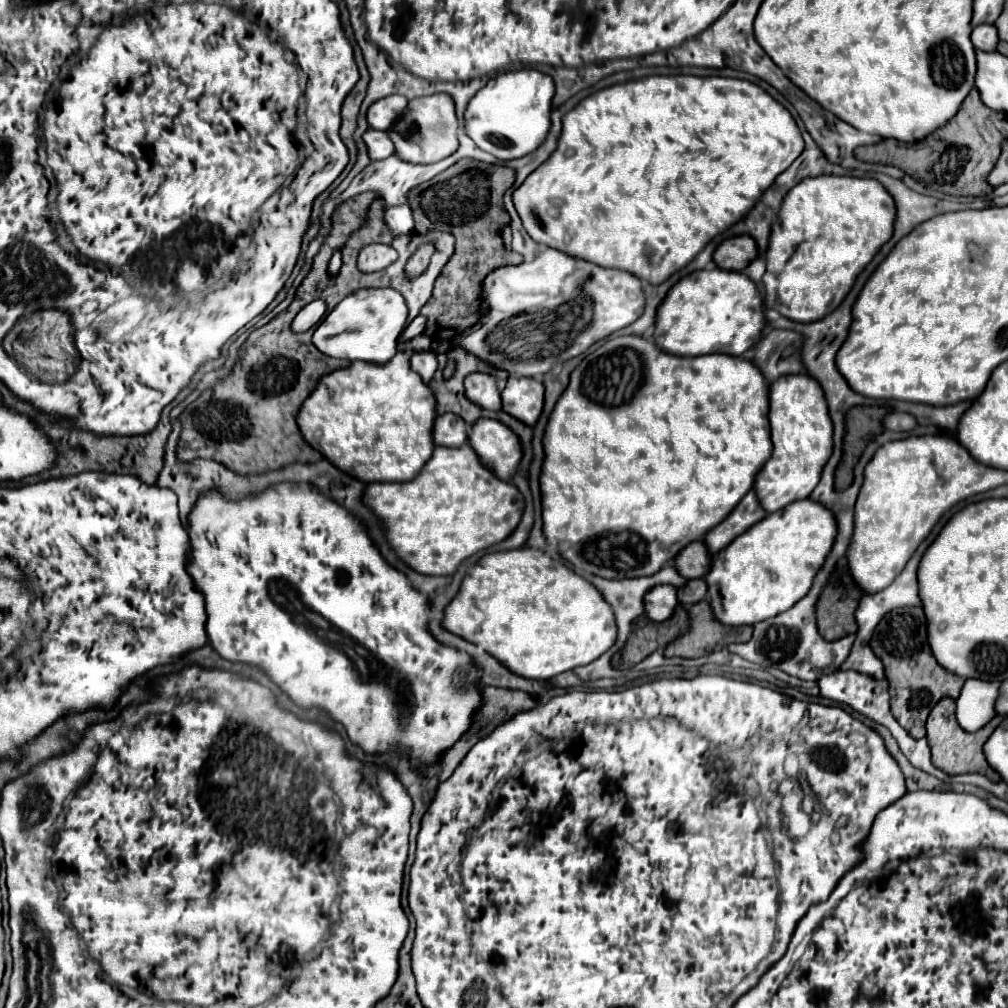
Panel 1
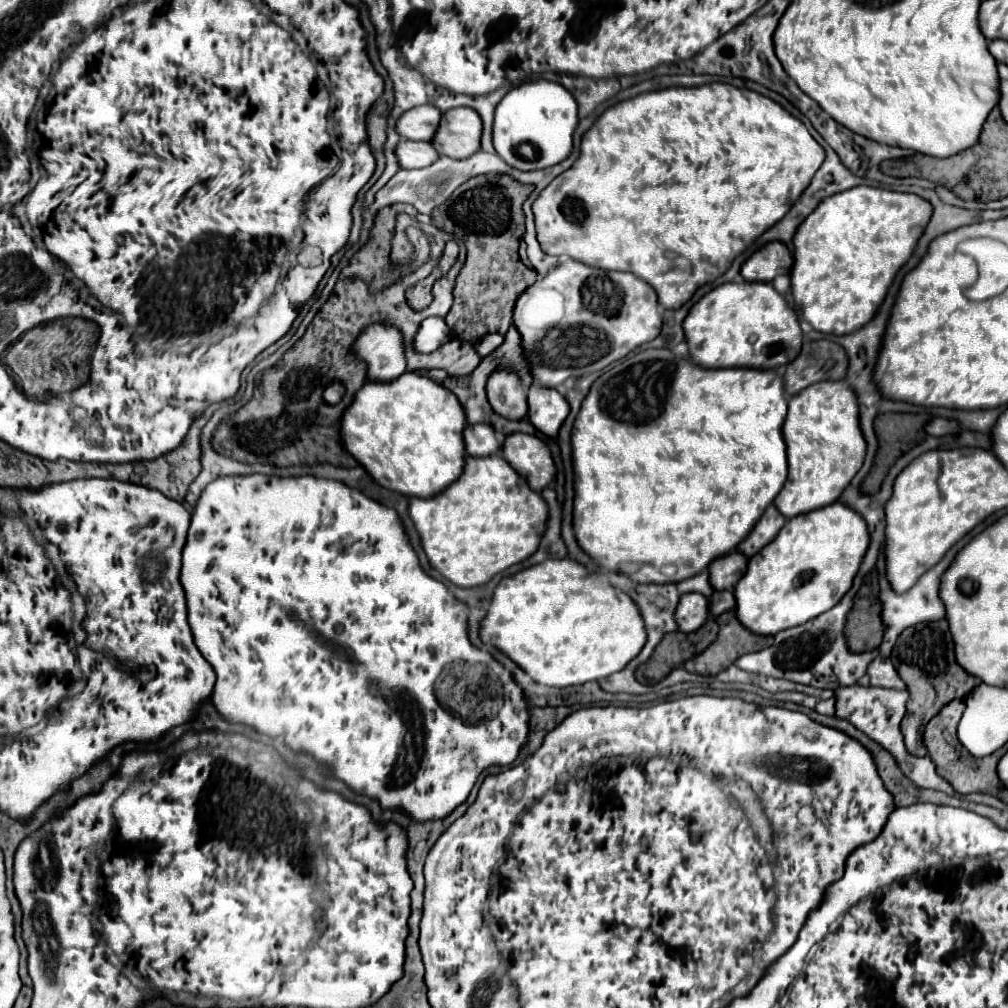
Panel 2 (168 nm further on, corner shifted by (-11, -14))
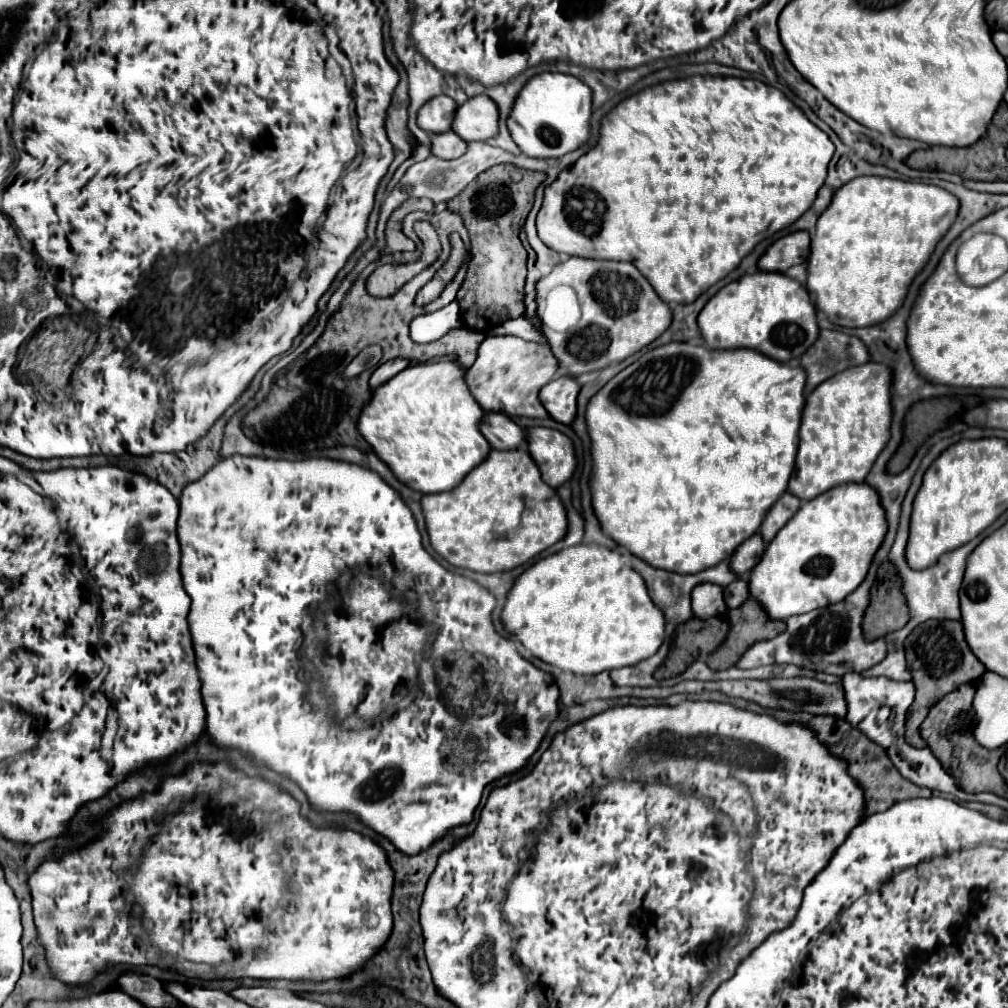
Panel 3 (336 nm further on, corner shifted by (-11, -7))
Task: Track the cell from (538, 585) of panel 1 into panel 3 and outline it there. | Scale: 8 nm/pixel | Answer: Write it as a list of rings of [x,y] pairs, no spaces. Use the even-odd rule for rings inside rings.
[[[587,543],[567,547],[525,569],[507,593],[501,623],[505,631],[515,635],[533,657],[569,673],[601,673],[635,665],[657,651],[663,643],[665,631],[663,613],[653,605],[645,581],[629,567],[627,559],[607,547]]]

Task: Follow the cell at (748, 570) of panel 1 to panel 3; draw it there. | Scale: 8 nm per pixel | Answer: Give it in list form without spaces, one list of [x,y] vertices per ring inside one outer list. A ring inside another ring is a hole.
[[[867,483],[833,487],[827,493],[805,501],[789,525],[785,525],[785,529],[781,529],[781,533],[777,533],[777,537],[765,547],[761,561],[749,573],[749,595],[775,621],[833,605],[855,591],[865,579],[869,563],[885,537],[885,527],[885,513],[875,489],[871,489]]]

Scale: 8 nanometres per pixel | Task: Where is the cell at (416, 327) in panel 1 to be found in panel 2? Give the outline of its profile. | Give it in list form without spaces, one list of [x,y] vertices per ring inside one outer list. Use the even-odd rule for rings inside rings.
[[[431,316],[419,324],[417,334],[413,338],[413,348],[419,354],[431,354],[437,348],[441,348],[443,344],[447,344],[451,338],[453,338],[453,332],[447,326],[445,318]]]

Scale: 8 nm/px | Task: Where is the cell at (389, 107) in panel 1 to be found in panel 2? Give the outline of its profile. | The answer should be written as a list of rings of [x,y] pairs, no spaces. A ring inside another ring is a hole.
[[[431,104],[417,106],[397,122],[397,132],[405,140],[433,140],[443,112]]]

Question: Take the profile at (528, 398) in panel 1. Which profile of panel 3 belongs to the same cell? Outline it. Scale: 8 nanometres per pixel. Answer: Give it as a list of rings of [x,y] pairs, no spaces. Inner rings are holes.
[[[557,377],[543,385],[539,401],[557,423],[571,425],[577,413],[577,393],[579,385],[573,377]]]

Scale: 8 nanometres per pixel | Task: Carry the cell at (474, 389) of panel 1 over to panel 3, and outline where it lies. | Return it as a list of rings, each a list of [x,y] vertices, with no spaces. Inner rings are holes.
[[[485,337],[479,347],[477,361],[467,369],[465,383],[473,397],[485,411],[501,411],[507,415],[523,417],[547,417],[547,411],[539,403],[539,389],[551,381],[557,373],[557,359],[553,357],[549,345],[523,341],[521,337]]]

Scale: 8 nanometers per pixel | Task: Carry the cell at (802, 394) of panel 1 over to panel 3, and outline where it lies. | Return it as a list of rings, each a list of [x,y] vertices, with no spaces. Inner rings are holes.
[[[879,363],[849,367],[823,381],[805,397],[799,451],[787,493],[811,501],[843,483],[863,483],[873,461],[889,441],[891,371]]]

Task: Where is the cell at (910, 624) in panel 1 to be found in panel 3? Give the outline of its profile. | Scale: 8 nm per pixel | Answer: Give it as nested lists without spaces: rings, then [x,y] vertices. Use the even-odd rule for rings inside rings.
[[[925,621],[925,625],[917,625],[913,633],[905,639],[905,655],[907,669],[913,675],[913,683],[917,689],[917,697],[909,709],[909,717],[905,723],[907,741],[913,747],[925,747],[925,741],[919,735],[919,725],[927,717],[929,709],[947,693],[957,689],[963,683],[977,681],[987,669],[977,661],[963,637],[961,621]]]

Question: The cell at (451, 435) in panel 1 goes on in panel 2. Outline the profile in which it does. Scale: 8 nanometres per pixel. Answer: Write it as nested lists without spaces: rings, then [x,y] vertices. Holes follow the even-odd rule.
[[[475,424],[467,426],[465,432],[465,450],[467,454],[475,456],[489,456],[501,450],[501,442],[495,436],[495,430],[489,424]]]

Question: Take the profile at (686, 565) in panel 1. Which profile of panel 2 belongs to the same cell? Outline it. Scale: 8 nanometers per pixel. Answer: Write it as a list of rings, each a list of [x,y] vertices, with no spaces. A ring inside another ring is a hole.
[[[733,550],[727,556],[717,558],[711,566],[709,566],[709,578],[711,578],[711,586],[715,590],[733,590],[735,584],[741,580],[741,576],[747,570],[747,562],[749,558],[739,552]]]

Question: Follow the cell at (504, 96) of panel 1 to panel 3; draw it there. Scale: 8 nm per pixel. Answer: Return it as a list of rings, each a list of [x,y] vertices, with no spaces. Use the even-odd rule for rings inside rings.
[[[541,73],[521,89],[509,113],[507,129],[521,153],[527,157],[563,157],[589,139],[591,89],[577,77],[563,73]]]

